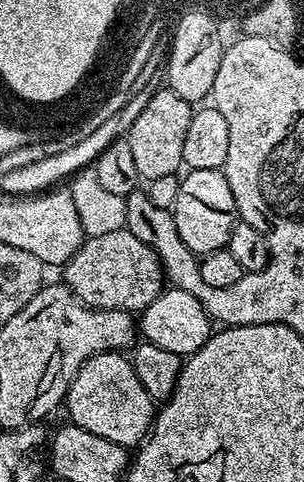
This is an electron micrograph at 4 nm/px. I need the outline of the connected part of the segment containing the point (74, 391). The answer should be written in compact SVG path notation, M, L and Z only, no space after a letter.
M120 352L95 354L85 360L68 389L67 406L67 421L71 425L86 428L86 432L94 432L94 436L125 448L139 447L158 413L157 403L142 388L138 376L134 376L131 361Z

